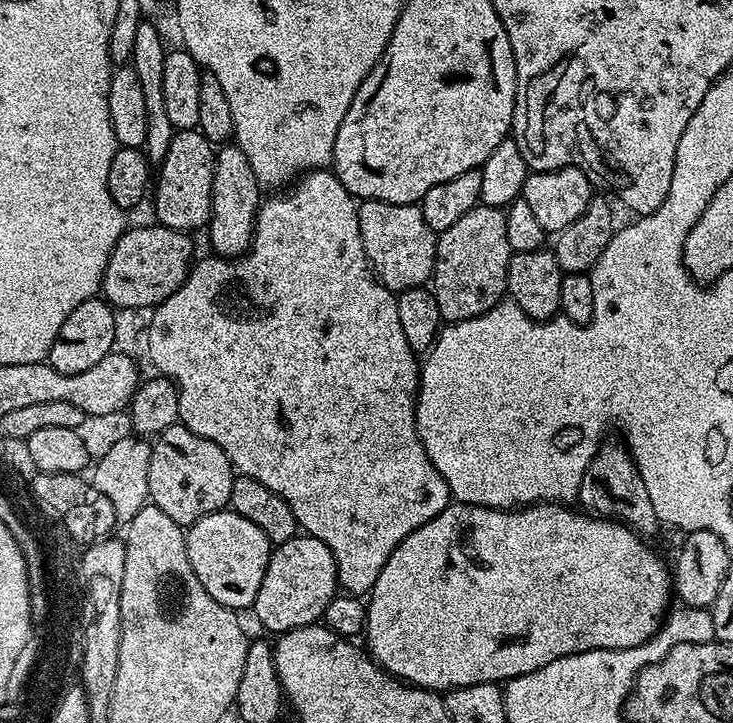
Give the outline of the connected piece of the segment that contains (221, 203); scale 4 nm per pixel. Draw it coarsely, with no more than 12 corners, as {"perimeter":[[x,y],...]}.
{"perimeter":[[235,142],[216,152],[211,251],[252,245],[262,186]]}

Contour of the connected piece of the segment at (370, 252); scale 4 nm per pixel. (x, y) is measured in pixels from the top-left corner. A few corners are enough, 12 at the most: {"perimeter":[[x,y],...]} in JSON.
{"perimeter":[[360,200],[358,230],[380,283],[423,288],[437,233],[419,203]]}

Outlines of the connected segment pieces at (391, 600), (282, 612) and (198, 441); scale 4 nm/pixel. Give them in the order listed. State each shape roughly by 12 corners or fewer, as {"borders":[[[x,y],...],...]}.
{"borders":[[[449,503],[367,651],[447,693],[661,631],[670,568],[564,504]],[[326,542],[273,547],[251,611],[279,634],[317,623],[337,594]],[[171,424],[155,437],[148,499],[176,524],[225,511],[222,446]]]}

